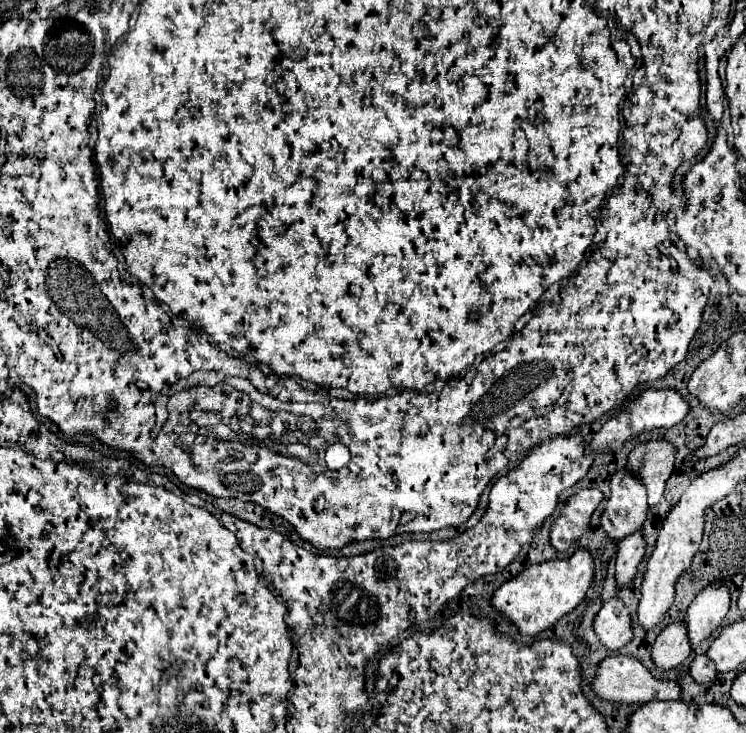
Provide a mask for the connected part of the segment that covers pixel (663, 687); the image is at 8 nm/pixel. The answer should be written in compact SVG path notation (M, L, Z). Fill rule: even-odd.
M623 654L607 656L599 664L593 690L605 700L621 702L621 704L645 704L653 700L681 700L681 686L675 680L659 680L641 664L641 660L637 660L635 656L623 656Z

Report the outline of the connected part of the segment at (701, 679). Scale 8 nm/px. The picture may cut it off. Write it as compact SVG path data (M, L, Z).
M697 654L695 660L689 666L689 674L699 684L711 684L715 680L715 676L717 676L717 670L715 670L715 664L709 660L707 654Z

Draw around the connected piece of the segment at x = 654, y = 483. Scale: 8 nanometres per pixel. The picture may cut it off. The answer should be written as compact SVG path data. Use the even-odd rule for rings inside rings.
M649 440L637 444L629 454L627 470L639 476L649 492L649 506L663 498L665 484L673 474L677 448L669 440Z

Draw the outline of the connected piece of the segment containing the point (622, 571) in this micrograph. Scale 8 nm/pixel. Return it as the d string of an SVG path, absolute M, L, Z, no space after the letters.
M637 530L623 538L617 546L617 586L627 586L631 578L637 574L637 566L645 556L647 544L643 538L643 530Z

